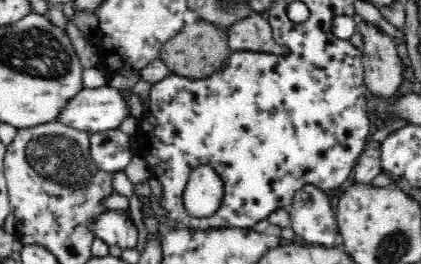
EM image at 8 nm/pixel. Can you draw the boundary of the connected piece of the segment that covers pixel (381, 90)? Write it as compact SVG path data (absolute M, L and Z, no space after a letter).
M356 18L362 34L362 60L367 89L376 98L393 98L402 84L402 60L394 38L362 18Z

